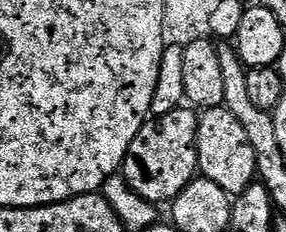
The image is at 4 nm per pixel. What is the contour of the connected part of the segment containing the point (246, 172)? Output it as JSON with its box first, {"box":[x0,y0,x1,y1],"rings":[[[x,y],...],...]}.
{"box":[198,106,258,194],"rings":[[[219,106],[205,109],[198,118],[198,171],[205,179],[216,182],[224,191],[237,194],[255,183],[258,160],[255,147],[244,126],[237,121],[236,112]]]}

